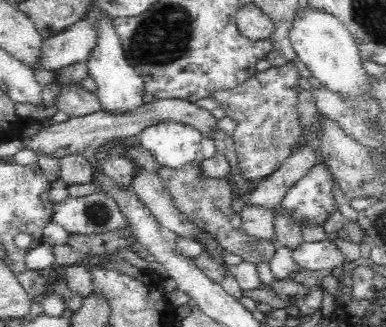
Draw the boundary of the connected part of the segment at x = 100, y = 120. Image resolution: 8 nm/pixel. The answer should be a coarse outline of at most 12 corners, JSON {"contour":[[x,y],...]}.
{"contour":[[186,100],[100,109],[42,128],[24,148],[92,161],[108,142],[159,122],[209,138],[217,119]]}

